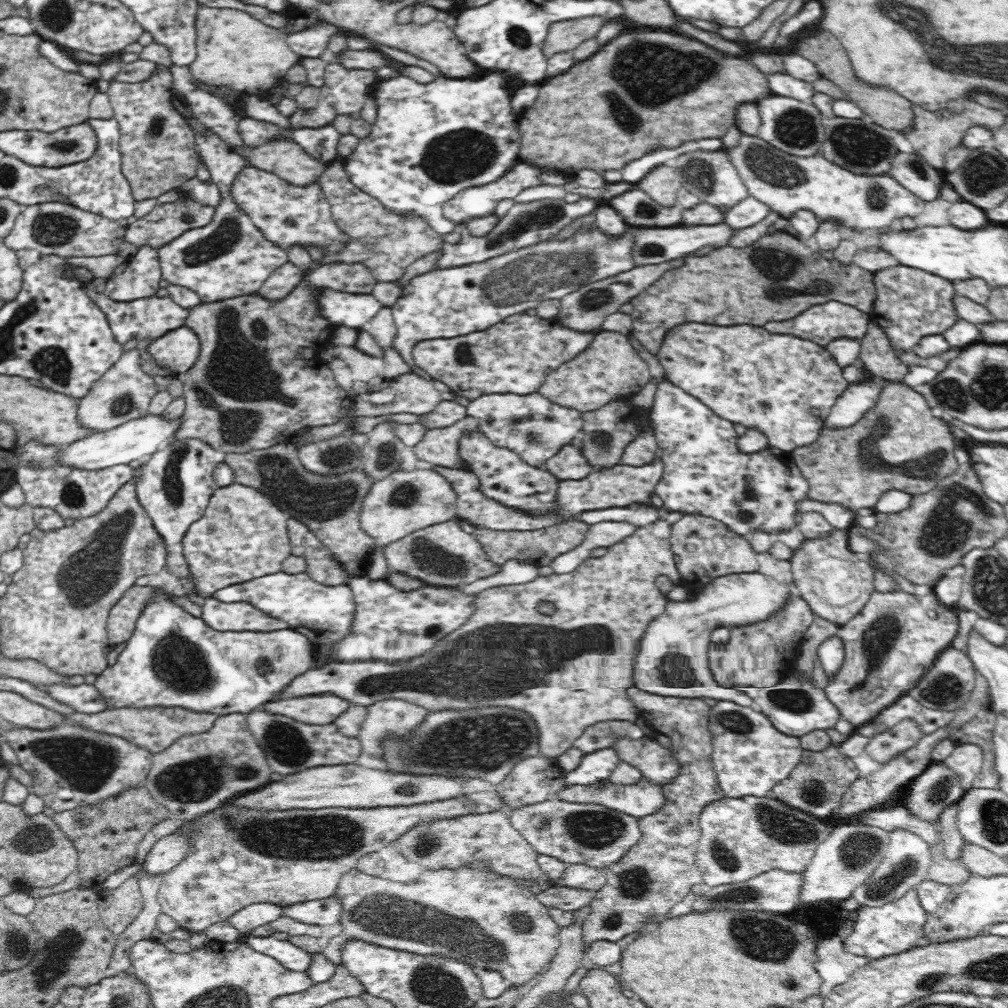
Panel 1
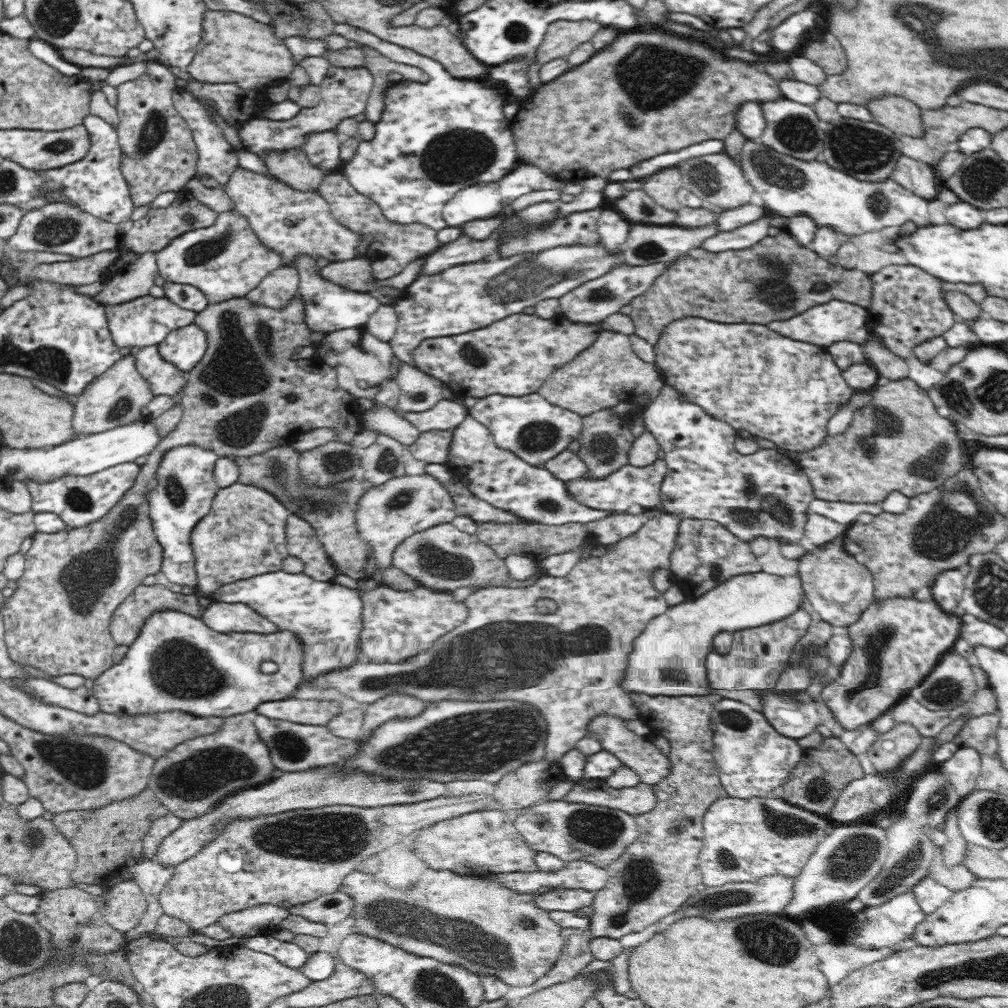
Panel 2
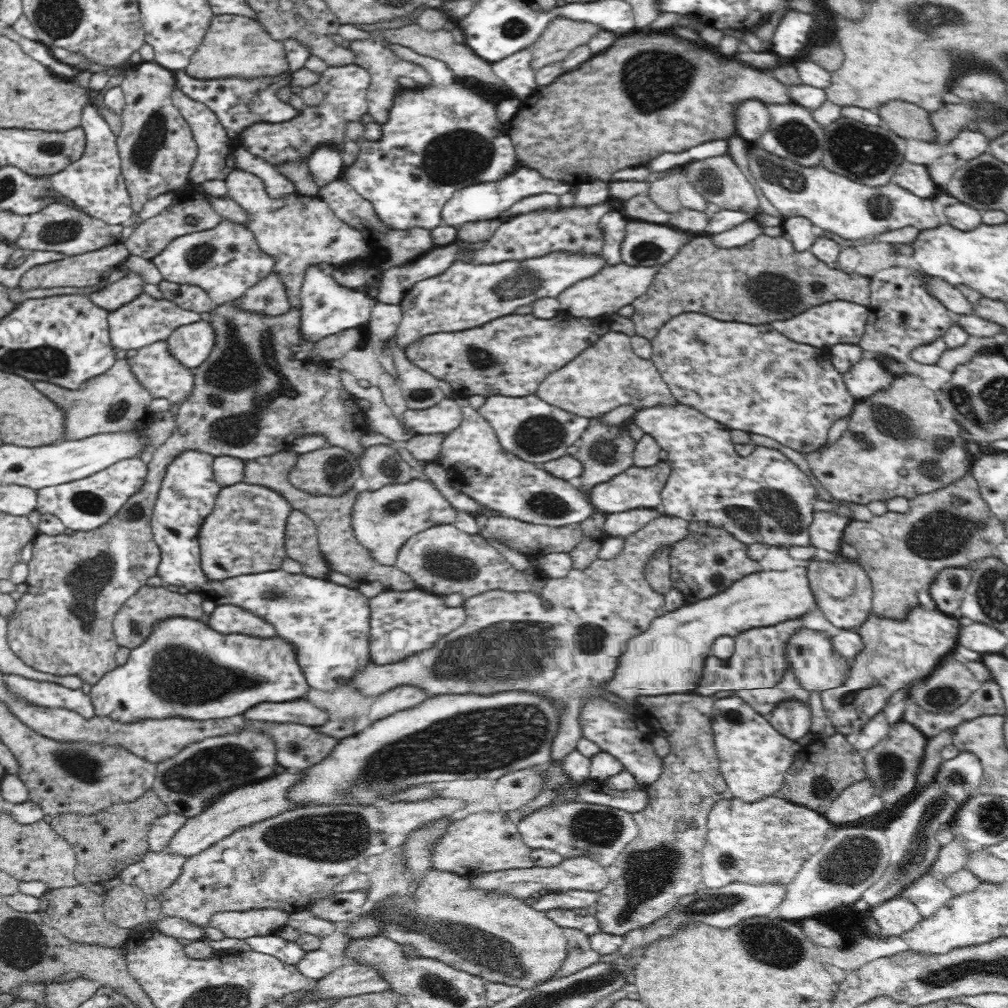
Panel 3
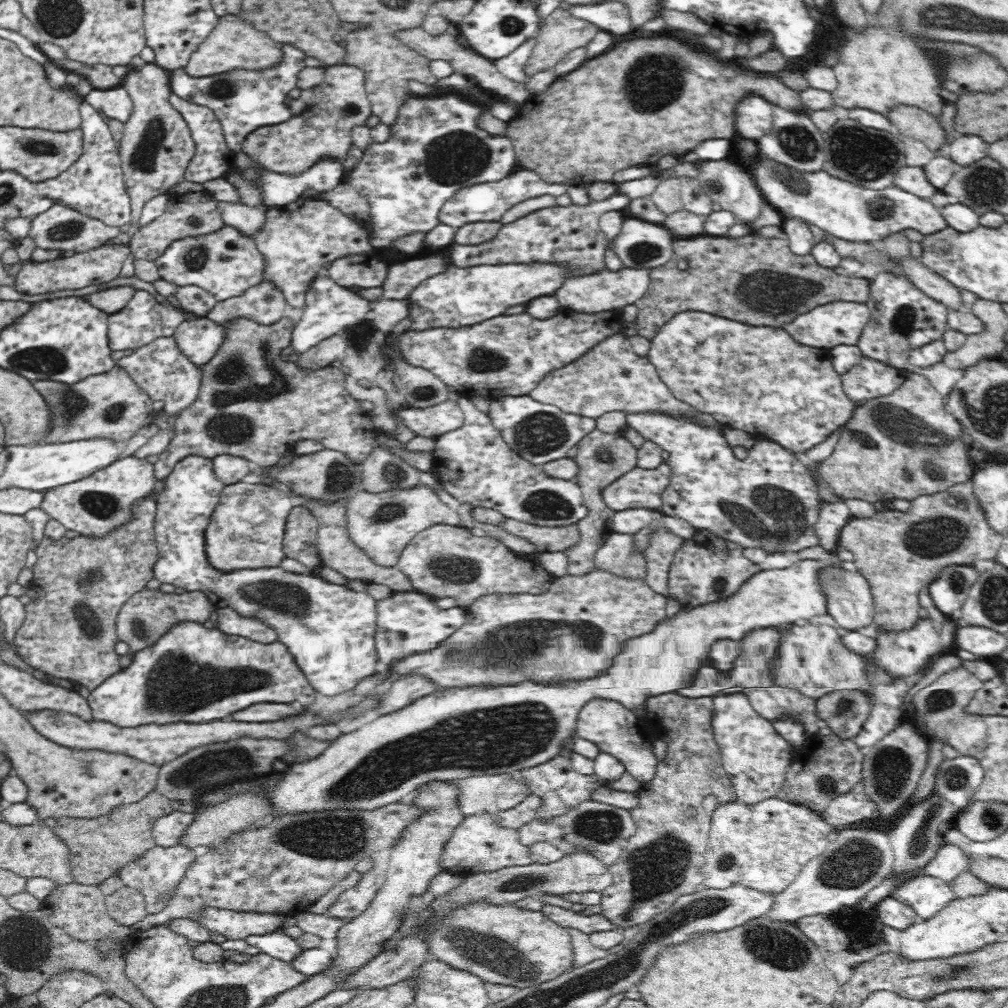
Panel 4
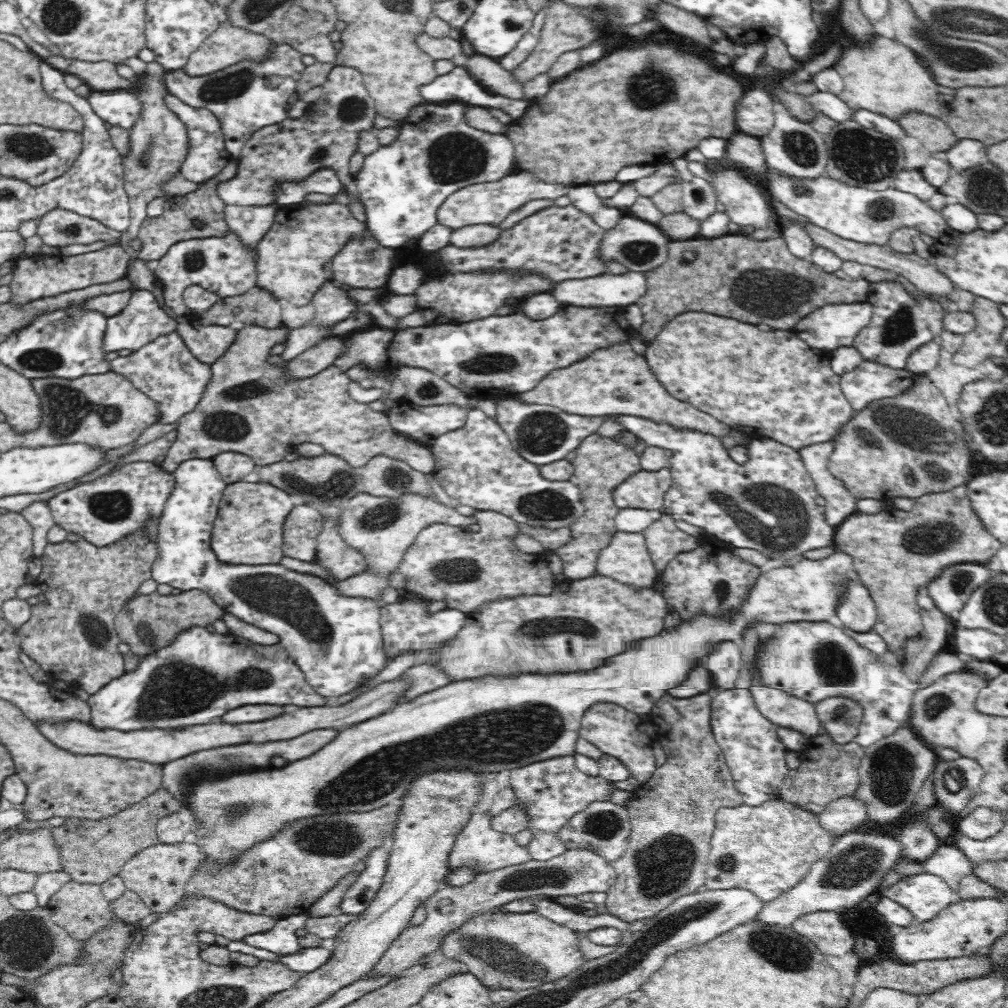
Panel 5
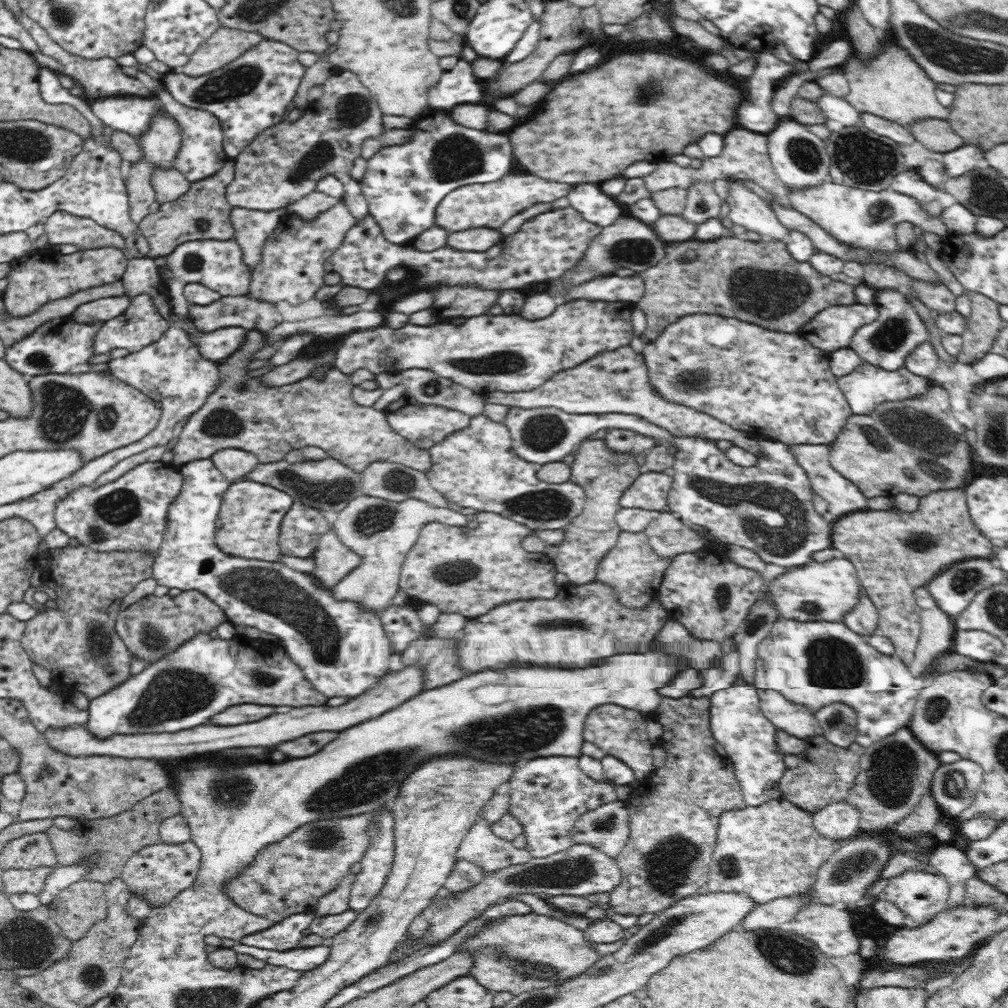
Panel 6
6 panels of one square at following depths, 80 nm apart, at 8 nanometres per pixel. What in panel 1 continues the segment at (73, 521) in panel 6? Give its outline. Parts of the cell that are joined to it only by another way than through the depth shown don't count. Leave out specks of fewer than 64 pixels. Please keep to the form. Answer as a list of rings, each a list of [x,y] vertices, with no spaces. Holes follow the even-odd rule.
[[[30,440],[17,446],[18,466],[16,469],[16,485],[22,487],[26,502],[33,509],[50,508],[62,518],[78,520],[99,513],[116,492],[134,479],[134,468],[128,464],[112,465],[101,469],[82,469],[58,464],[57,451],[60,447],[38,443]]]

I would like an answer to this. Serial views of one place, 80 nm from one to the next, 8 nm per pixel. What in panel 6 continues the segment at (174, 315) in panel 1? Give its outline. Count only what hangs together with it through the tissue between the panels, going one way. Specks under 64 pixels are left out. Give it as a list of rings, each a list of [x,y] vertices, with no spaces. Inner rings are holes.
[[[148,295],[135,296],[133,301],[130,301],[129,307],[124,311],[124,314],[113,318],[112,320],[106,321],[100,330],[96,330],[94,334],[94,344],[92,344],[94,354],[108,354],[114,348],[124,348],[129,353],[134,353],[146,348],[149,344],[154,344],[163,334],[170,328],[172,324],[168,323],[166,319],[162,318],[162,315],[154,309],[154,303]]]

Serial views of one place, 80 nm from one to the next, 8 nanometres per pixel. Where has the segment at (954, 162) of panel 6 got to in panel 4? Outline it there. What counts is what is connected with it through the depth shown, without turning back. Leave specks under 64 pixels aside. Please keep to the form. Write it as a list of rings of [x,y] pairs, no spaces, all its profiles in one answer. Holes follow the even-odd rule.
[[[956,134],[948,143],[948,158],[965,167],[988,157],[988,142],[978,135]]]

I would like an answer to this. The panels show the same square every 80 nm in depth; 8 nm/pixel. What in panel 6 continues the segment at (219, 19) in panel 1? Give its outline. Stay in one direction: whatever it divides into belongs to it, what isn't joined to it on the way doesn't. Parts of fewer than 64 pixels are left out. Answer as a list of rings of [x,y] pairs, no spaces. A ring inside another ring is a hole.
[[[220,27],[212,37],[200,44],[178,71],[191,77],[204,76],[236,60],[251,46],[263,39],[257,32],[246,32],[235,28]]]

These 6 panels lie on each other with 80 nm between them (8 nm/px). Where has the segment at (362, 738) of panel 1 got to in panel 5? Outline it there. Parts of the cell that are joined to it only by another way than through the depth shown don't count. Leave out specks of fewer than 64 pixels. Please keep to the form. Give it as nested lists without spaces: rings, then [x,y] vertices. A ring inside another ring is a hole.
[[[416,664],[407,669],[403,676],[410,680],[410,688],[402,696],[406,701],[450,683],[449,676],[442,671],[442,668],[429,666],[429,664]]]

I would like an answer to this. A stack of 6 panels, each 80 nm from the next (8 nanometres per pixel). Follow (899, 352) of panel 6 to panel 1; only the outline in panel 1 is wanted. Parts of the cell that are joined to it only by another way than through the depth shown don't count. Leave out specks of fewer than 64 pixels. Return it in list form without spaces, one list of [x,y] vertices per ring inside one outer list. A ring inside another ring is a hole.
[[[891,266],[874,273],[876,300],[869,314],[876,316],[876,324],[888,334],[888,341],[896,352],[910,352],[922,338],[942,335],[959,318],[954,311],[953,296],[957,294],[953,282],[919,268]]]

